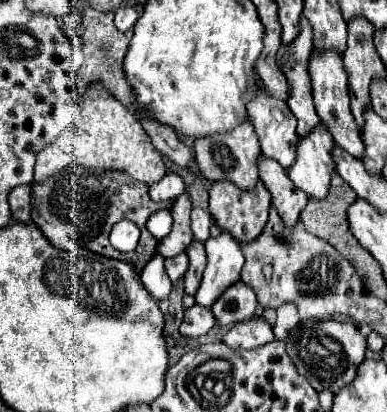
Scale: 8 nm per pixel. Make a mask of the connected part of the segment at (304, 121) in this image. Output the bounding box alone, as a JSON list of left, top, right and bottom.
[277,17,319,135]

